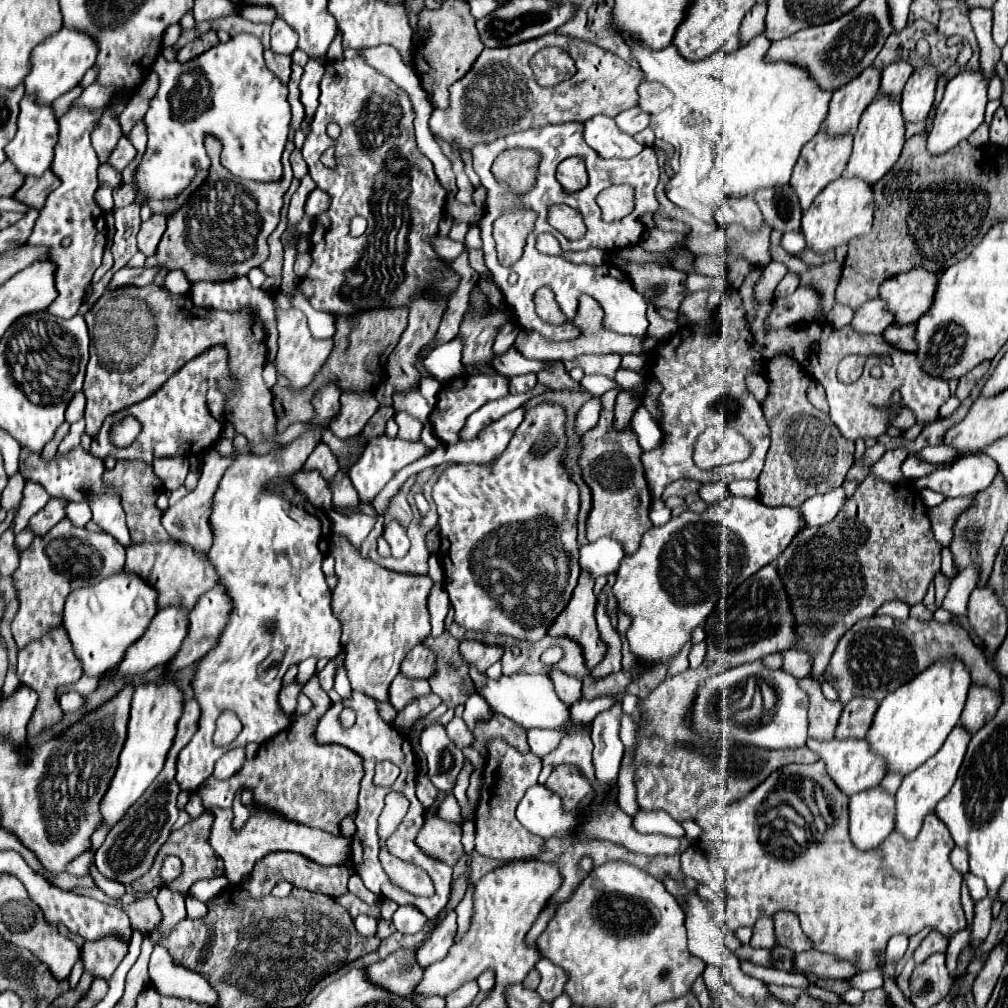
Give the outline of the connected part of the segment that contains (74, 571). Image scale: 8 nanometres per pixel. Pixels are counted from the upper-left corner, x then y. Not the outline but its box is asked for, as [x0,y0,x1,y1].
[11,519,125,647]

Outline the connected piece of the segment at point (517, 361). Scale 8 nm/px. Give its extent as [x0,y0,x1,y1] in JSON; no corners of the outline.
[489,347,547,377]

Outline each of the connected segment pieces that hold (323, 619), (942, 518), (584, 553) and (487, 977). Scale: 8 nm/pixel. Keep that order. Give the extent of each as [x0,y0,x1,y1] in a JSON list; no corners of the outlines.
[[177,383,343,791],[929,495,975,547],[581,537,625,577],[477,969,495,992]]

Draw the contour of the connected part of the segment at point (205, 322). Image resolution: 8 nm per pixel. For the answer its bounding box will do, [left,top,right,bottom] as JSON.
[83,285,275,443]

